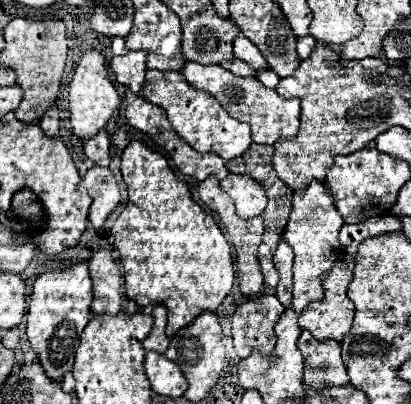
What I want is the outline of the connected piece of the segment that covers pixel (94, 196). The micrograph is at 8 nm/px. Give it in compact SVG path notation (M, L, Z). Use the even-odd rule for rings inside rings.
M93 166L81 180L81 186L87 188L91 196L91 208L89 208L89 222L95 230L101 230L105 220L113 214L113 210L119 206L121 192L119 184L113 178L109 168L97 168Z

